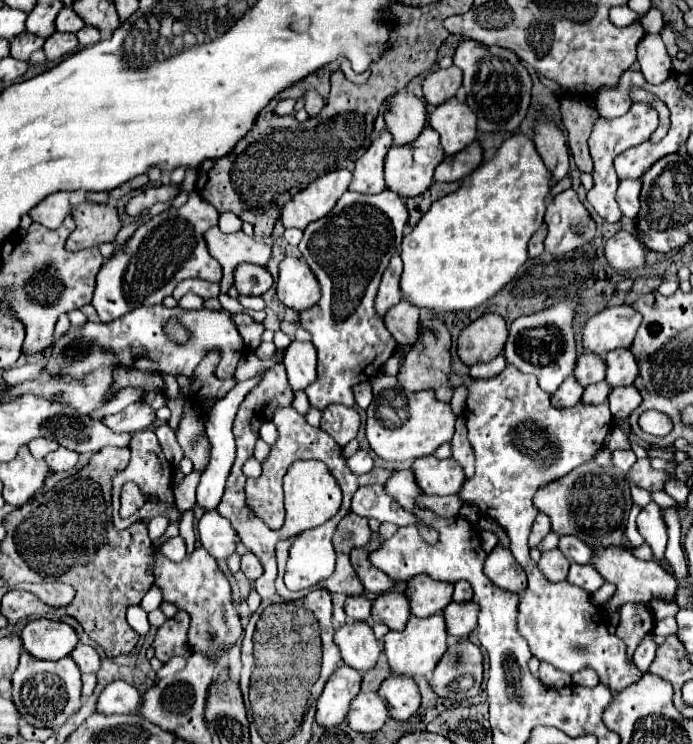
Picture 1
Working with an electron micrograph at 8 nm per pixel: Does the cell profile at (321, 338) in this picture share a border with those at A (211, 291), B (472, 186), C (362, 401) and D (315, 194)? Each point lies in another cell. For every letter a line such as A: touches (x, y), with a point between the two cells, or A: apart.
A: apart
B: touches (401, 241)
C: touches (352, 390)
D: touches (327, 213)

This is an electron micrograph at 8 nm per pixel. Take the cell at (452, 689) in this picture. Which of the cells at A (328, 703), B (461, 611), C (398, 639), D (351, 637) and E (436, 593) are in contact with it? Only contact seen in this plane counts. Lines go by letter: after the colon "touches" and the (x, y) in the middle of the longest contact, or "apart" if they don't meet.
A: apart
B: touches (459, 639)
C: touches (438, 661)
D: apart
E: apart

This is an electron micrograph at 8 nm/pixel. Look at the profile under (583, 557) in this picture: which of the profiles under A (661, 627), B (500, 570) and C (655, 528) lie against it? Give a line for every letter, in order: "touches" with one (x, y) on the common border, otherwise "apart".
A: apart
B: apart
C: apart

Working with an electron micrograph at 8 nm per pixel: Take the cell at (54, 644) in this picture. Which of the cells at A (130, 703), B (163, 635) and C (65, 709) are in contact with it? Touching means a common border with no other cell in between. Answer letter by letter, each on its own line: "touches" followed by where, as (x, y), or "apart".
A: apart
B: apart
C: touches (44, 659)

